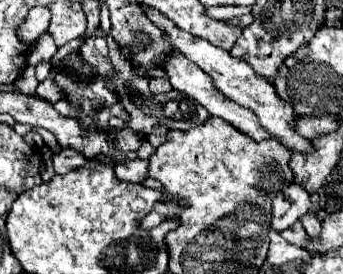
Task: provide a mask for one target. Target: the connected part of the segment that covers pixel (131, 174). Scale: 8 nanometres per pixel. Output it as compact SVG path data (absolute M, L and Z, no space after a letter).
M132 159L128 163L114 165L116 179L128 183L142 183L148 177L148 161L146 159Z

